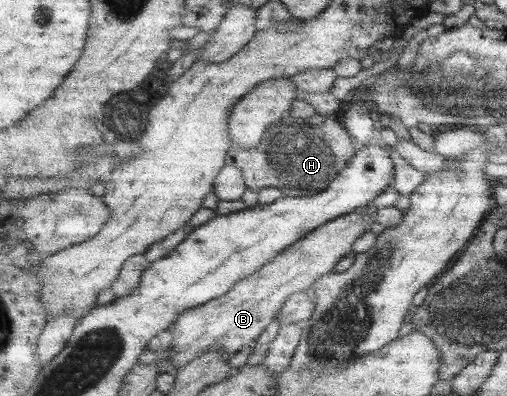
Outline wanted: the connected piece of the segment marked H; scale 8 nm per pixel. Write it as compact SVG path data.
M320 113L305 118L286 115L271 125L258 147L246 149L235 145L230 150L227 165L243 169L248 189L255 193L278 187L288 196L312 197L330 188L357 156L360 147L344 125L343 118L326 117Z

